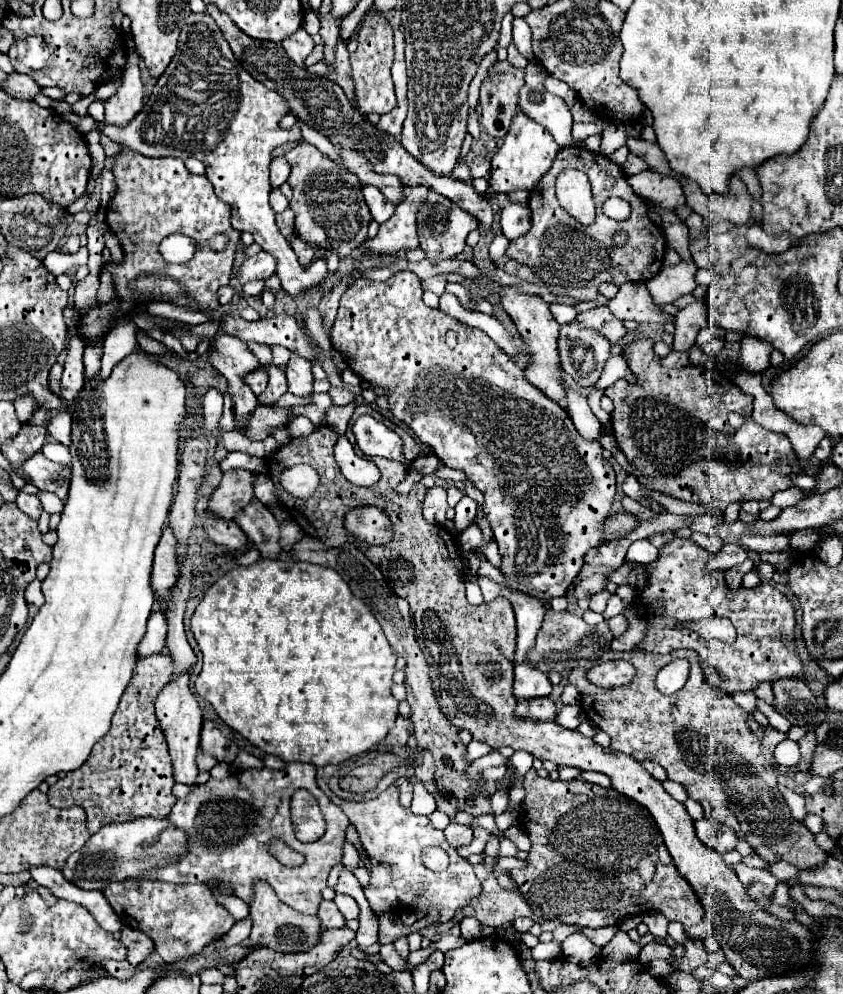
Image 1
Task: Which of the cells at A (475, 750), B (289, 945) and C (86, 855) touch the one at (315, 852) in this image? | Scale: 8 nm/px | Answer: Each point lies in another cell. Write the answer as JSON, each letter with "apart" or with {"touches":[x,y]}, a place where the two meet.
{"A":"apart","B":{"touches":[278,897]},"C":{"touches":[171,857]}}

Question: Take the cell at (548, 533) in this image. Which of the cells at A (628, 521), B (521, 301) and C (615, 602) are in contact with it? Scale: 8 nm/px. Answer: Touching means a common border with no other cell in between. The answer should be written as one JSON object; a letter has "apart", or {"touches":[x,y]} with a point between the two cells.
{"A":{"touches":[605,527]},"B":{"touches":[542,390]},"C":"apart"}

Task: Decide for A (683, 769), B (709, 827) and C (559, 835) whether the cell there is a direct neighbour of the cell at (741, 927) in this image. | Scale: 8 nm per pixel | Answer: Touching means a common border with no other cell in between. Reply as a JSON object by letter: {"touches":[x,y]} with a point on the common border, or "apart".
{"A":{"touches":[625,753]},"B":{"touches":[704,843]},"C":{"touches":[669,854]}}

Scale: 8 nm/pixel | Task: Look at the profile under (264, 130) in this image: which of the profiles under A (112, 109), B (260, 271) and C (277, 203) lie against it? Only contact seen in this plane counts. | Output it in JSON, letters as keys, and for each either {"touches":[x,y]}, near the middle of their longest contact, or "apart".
{"A":{"touches":[128,122]},"B":{"touches":[273,256]},"C":{"touches":[269,203]}}

